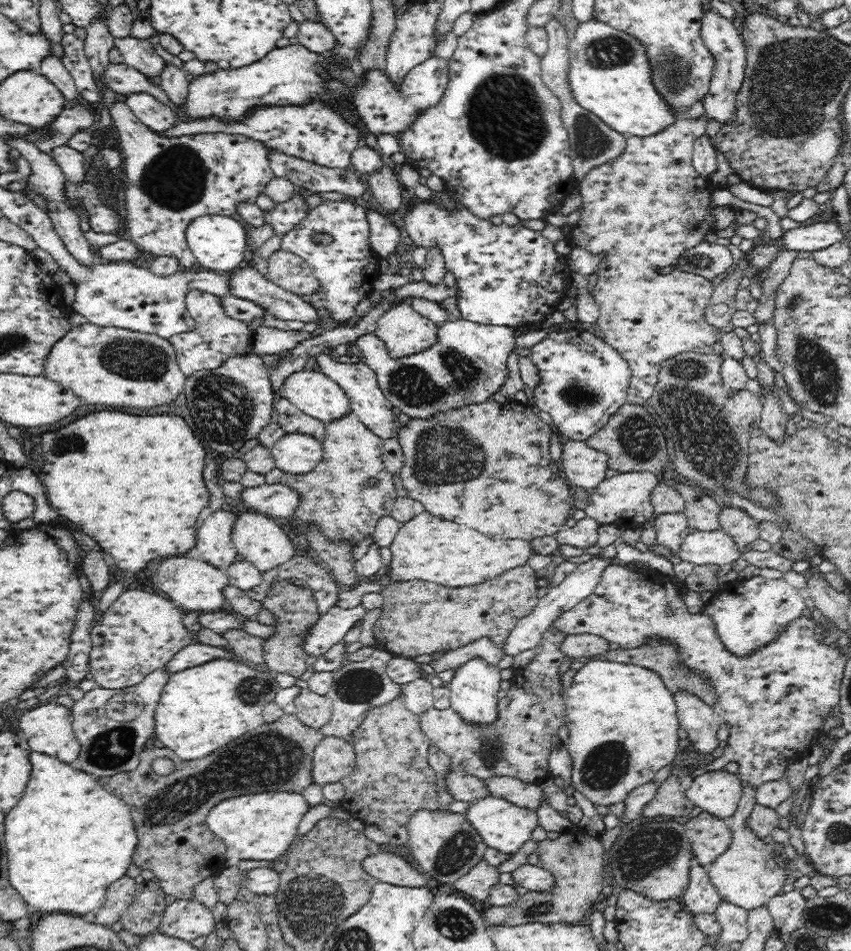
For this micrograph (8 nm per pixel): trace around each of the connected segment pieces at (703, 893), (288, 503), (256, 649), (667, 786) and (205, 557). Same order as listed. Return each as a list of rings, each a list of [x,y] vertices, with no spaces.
[[[702,865],[694,866],[689,872],[689,878],[690,884],[682,898],[679,899],[686,911],[692,915],[715,915],[722,901],[710,881],[707,869]]]
[[[264,484],[263,486],[244,487],[240,498],[254,511],[276,518],[286,518],[294,514],[300,495],[284,484]]]
[[[244,629],[227,630],[223,637],[226,639],[226,648],[245,663],[256,667],[265,667],[263,664],[263,648],[265,640],[251,635]]]
[[[670,775],[658,788],[654,798],[645,804],[640,816],[688,816],[695,804],[686,796],[686,786]]]
[[[222,509],[205,513],[196,529],[196,546],[187,552],[188,557],[200,559],[225,570],[235,562],[237,551],[232,543],[232,529],[236,515]]]

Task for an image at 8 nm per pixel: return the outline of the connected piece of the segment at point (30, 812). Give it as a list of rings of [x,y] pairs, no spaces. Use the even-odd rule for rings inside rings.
[[[31,750],[28,759],[32,767],[28,790],[16,808],[6,814],[10,882],[40,912],[70,912],[78,916],[98,912],[106,900],[108,886],[122,878],[133,862],[139,838],[130,814],[131,806],[106,792],[93,775],[75,770],[56,757]]]

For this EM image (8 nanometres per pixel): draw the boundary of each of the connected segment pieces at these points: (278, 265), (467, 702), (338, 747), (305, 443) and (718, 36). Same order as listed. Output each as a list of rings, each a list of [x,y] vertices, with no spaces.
[[[279,249],[267,260],[268,275],[274,284],[300,297],[313,295],[320,290],[320,282],[311,266],[297,254]]]
[[[472,659],[454,669],[449,682],[451,707],[468,722],[492,724],[497,716],[497,706],[502,676],[497,665],[488,664],[484,659]]]
[[[324,737],[314,749],[311,776],[312,783],[320,788],[341,781],[354,768],[356,755],[352,743],[338,737]]]
[[[287,433],[270,449],[275,466],[285,474],[302,475],[311,472],[322,458],[322,444],[308,434]]]
[[[714,11],[703,16],[701,35],[706,48],[716,56],[716,72],[712,78],[708,94],[703,98],[703,106],[708,120],[715,120],[722,125],[731,125],[737,117],[736,97],[746,78],[748,56],[743,38],[734,27],[734,23]]]

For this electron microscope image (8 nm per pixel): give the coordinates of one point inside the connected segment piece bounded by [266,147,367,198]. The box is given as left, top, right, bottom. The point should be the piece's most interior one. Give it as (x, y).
(305, 175)

